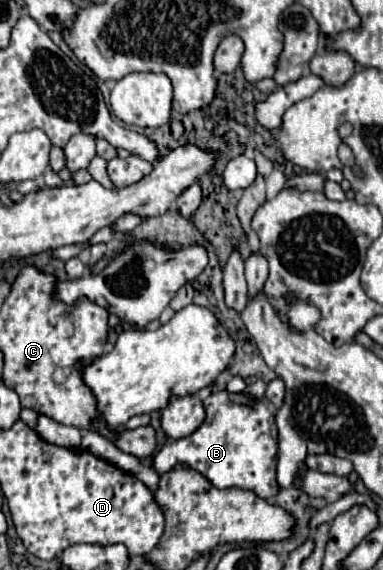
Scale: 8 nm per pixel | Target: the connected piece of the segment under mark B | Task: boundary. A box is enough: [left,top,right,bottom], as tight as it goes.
[152,391,278,499]

